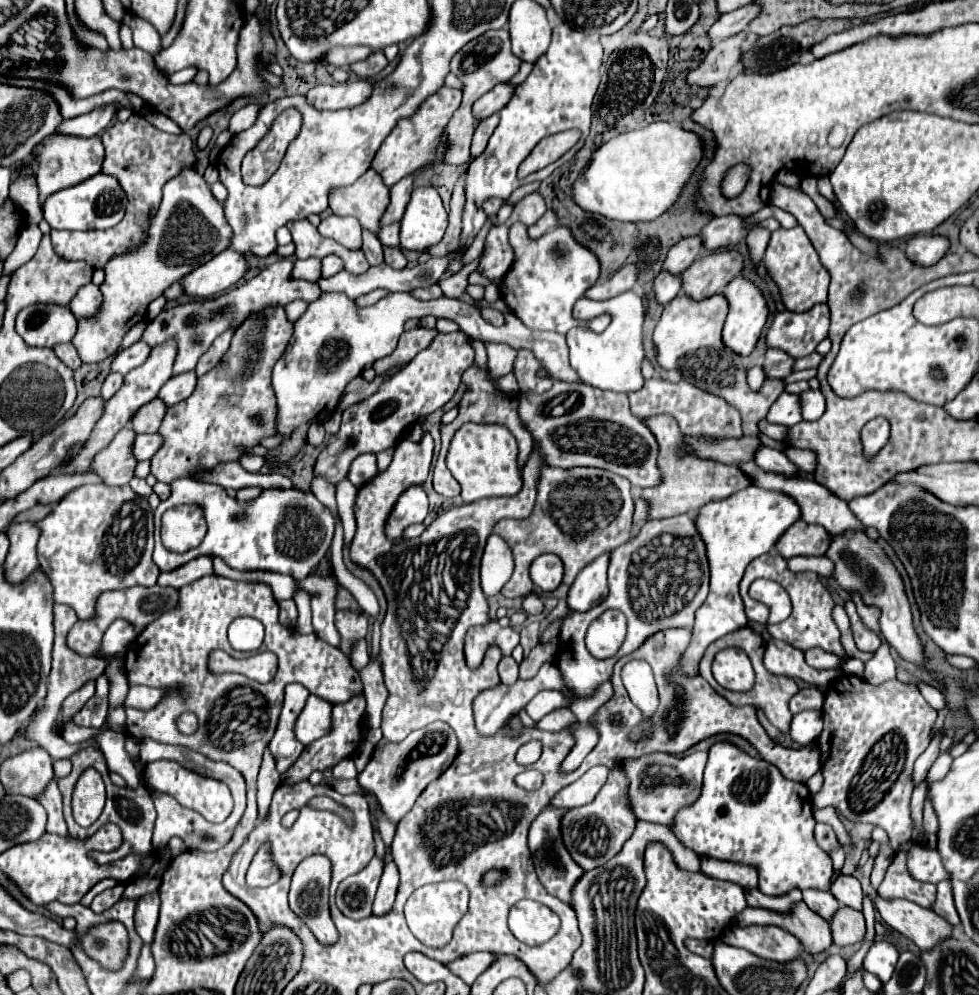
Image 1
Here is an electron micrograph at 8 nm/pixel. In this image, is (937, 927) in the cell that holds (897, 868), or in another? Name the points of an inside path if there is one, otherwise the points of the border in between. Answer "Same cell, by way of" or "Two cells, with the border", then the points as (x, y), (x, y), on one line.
Two cells, with the border (877, 896), (880, 896), (882, 899), (888, 901), (894, 899), (908, 900), (916, 903), (916, 905), (919, 905), (920, 907), (932, 908)

